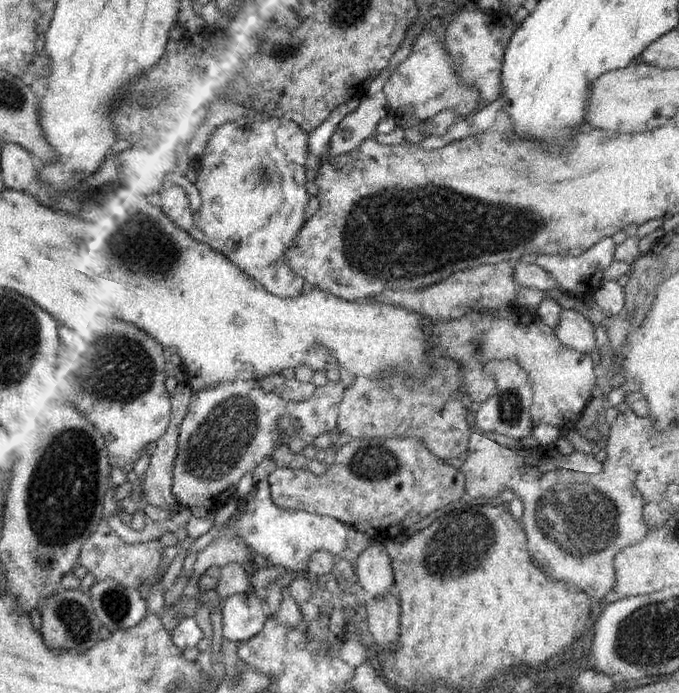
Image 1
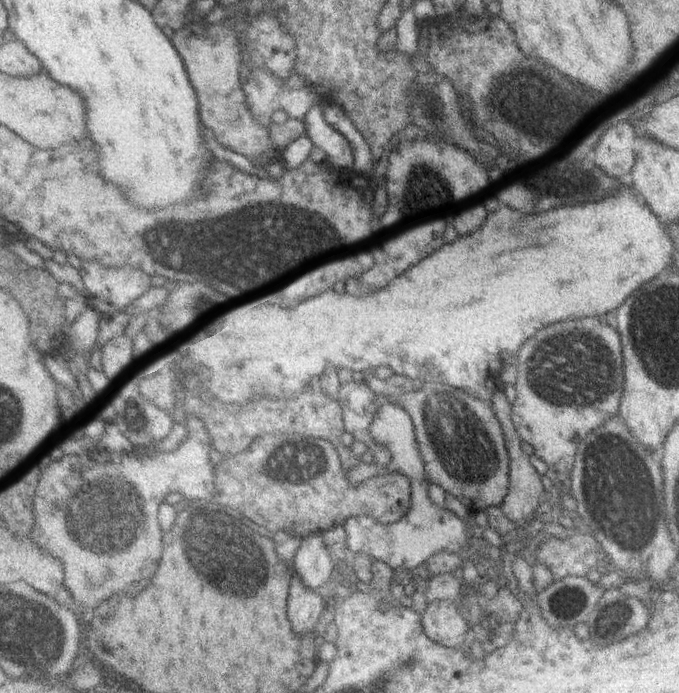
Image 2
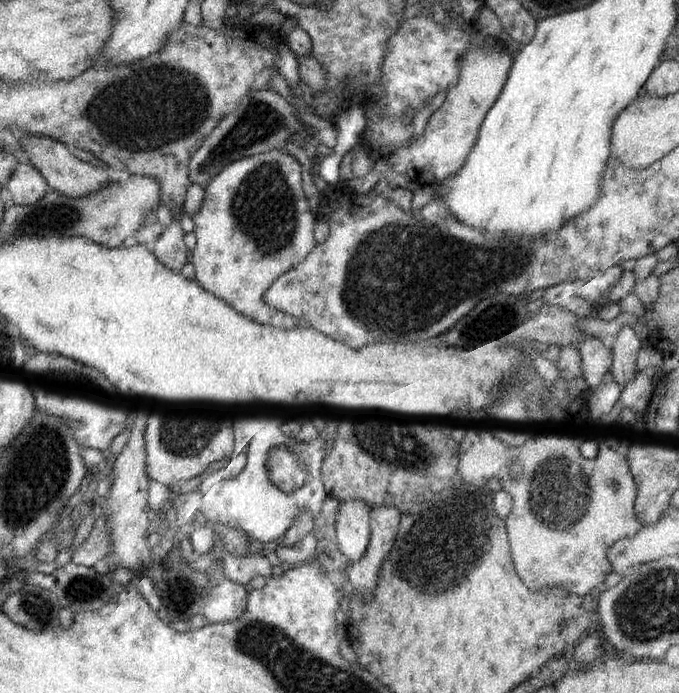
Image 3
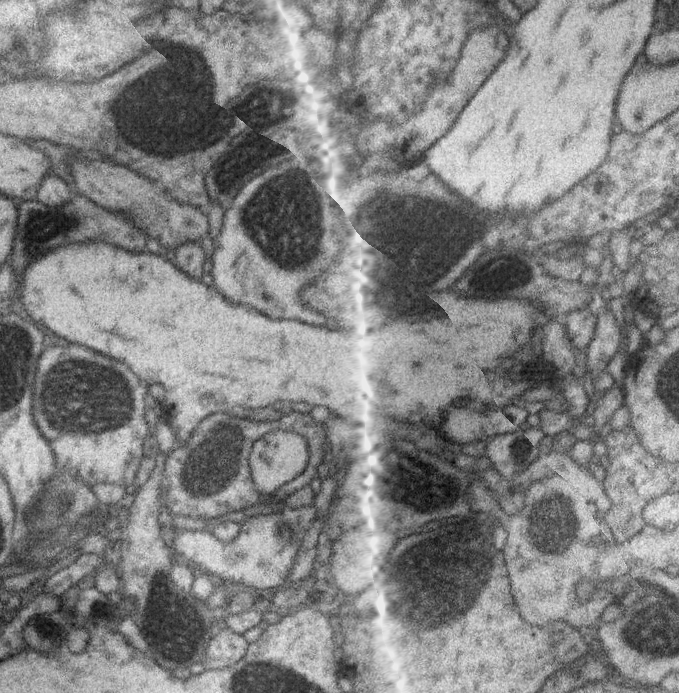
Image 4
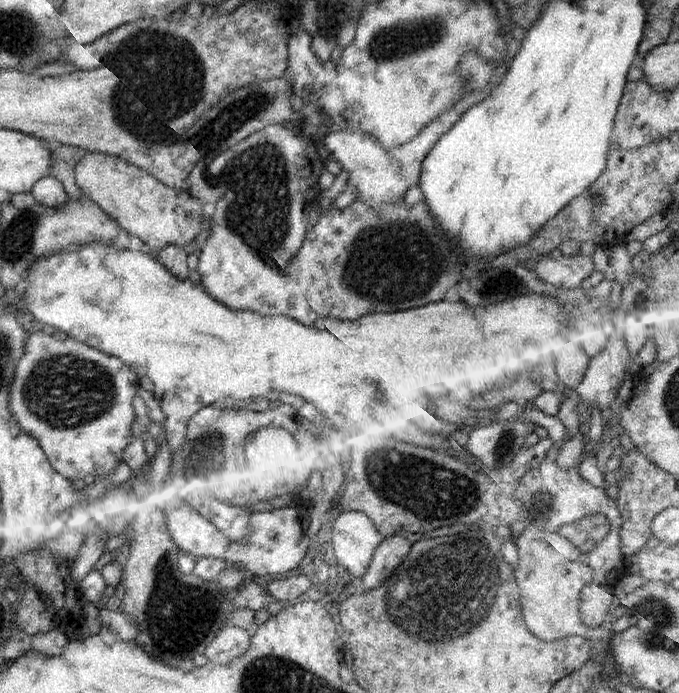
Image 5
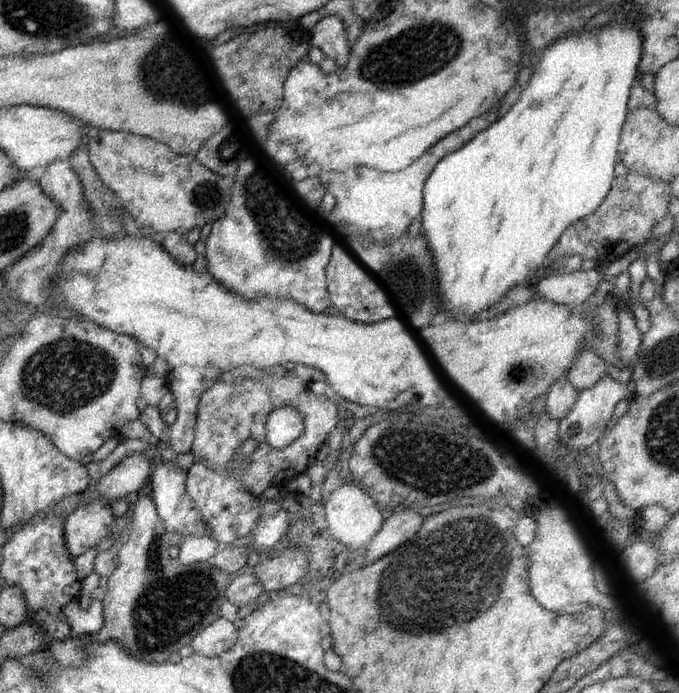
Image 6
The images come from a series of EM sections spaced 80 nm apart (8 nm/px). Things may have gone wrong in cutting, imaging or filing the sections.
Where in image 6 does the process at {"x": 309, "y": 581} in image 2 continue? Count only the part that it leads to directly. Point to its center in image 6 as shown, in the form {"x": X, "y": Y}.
{"x": 353, "y": 517}

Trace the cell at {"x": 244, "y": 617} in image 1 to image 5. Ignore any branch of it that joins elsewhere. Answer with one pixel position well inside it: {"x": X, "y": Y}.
{"x": 233, "y": 643}

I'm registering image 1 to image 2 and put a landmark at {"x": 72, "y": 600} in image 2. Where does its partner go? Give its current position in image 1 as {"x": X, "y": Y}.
{"x": 608, "y": 601}

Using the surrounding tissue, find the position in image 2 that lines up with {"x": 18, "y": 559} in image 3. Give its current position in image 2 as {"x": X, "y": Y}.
{"x": 636, "y": 568}

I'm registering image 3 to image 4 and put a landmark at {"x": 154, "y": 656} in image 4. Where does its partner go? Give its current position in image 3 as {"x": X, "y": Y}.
{"x": 153, "y": 614}

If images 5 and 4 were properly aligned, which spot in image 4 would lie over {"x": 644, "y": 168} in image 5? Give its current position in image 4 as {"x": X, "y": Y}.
{"x": 649, "y": 157}

